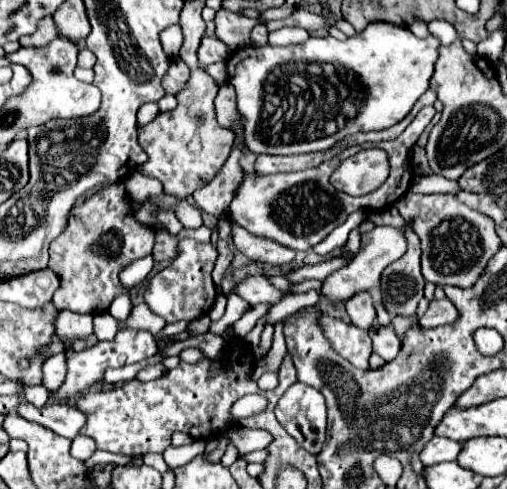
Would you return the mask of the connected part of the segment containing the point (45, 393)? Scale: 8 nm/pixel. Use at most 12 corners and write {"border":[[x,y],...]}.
{"border":[[27,386],[25,398],[35,406],[49,402],[45,386]]}

